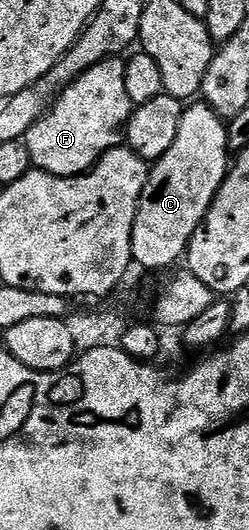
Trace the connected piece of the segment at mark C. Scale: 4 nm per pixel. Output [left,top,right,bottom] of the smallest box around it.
[132,101,230,272]

